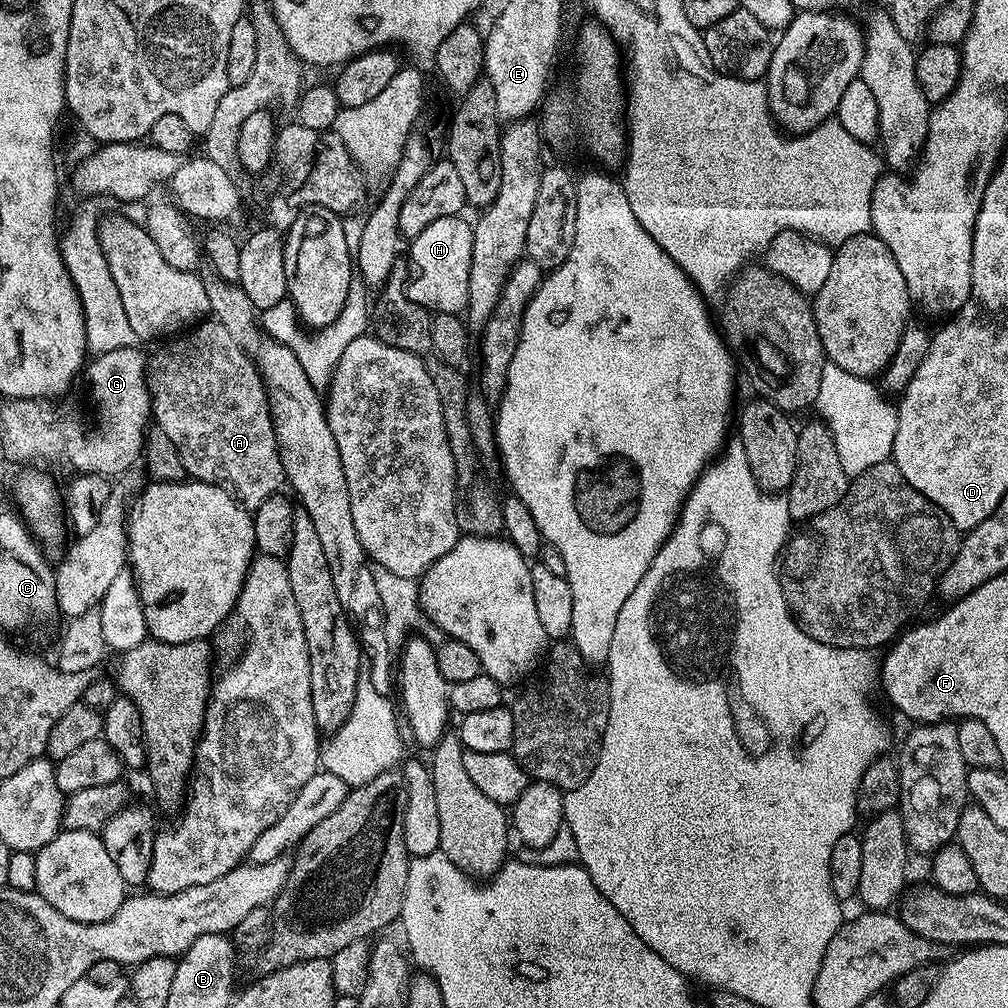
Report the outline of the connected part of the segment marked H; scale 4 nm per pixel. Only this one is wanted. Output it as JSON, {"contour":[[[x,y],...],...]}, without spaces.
{"contour":[[[463,215],[447,216],[446,218],[438,218],[438,222],[430,222],[430,226],[426,226],[426,230],[422,230],[422,234],[411,237],[408,248],[408,268],[406,267],[406,291],[409,298],[418,306],[428,309],[429,313],[437,312],[455,312],[463,313],[468,306],[468,291],[470,290],[470,254],[472,253],[472,224],[464,221]]]}

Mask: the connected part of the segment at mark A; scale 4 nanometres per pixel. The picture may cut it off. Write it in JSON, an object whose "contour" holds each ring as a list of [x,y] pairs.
{"contour":[[[212,318],[189,327],[175,338],[165,339],[161,344],[164,345],[146,360],[146,383],[148,393],[152,395],[151,419],[155,427],[170,438],[174,450],[178,450],[178,458],[182,458],[185,473],[191,479],[229,492],[241,508],[255,510],[262,506],[266,498],[281,491],[280,483],[283,485],[286,479],[272,428],[268,397],[253,359],[244,354],[245,349],[234,342],[234,338],[230,338],[230,330]]]}

